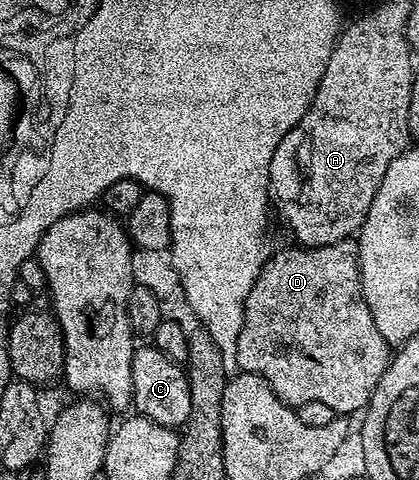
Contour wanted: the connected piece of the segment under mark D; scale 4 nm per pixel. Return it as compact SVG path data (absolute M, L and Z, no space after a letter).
M348 238L346 240L338 240L332 244L322 244L316 248L306 246L294 246L295 248L287 248L284 252L276 251L265 262L265 266L257 274L257 282L253 282L253 290L249 290L249 298L245 302L245 318L241 326L241 334L237 338L237 362L239 363L239 372L252 372L261 378L265 378L269 382L269 386L277 394L277 398L281 398L287 404L298 406L305 402L325 402L325 406L329 406L336 414L347 414L343 412L362 413L366 409L367 403L371 401L373 390L377 390L377 382L381 382L381 374L385 374L387 365L393 355L392 349L385 342L385 338L381 338L381 330L377 330L377 322L373 322L373 314L369 310L369 306L365 302L365 294L363 293L363 283L361 282L361 274L359 273L359 242L358 239Z

